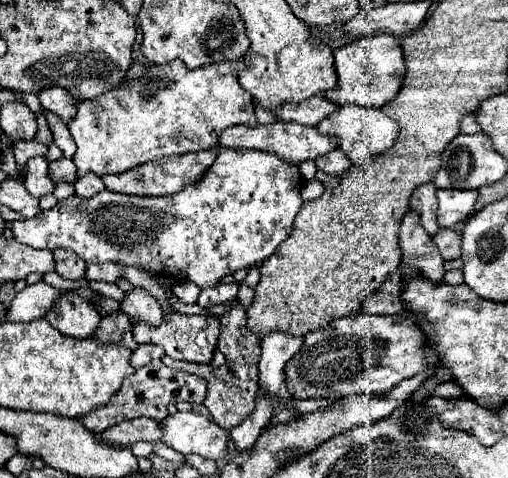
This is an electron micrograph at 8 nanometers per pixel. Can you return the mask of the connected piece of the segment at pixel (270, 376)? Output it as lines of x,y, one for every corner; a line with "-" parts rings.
278,330
262,338
262,356
258,362
260,386
276,398
276,416
266,428
294,420
298,416
292,408
288,408
288,402
292,400
292,396
286,390
284,366
300,350
302,342
304,342
302,336
294,336

